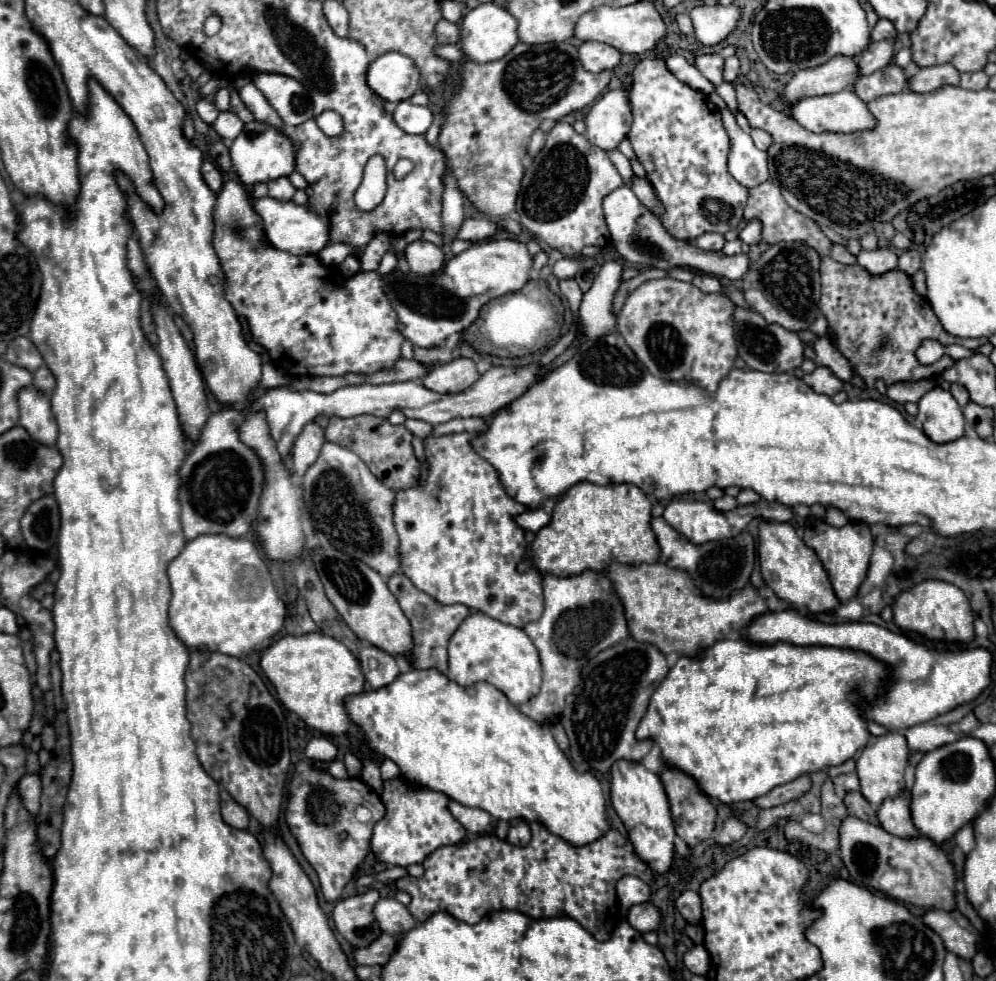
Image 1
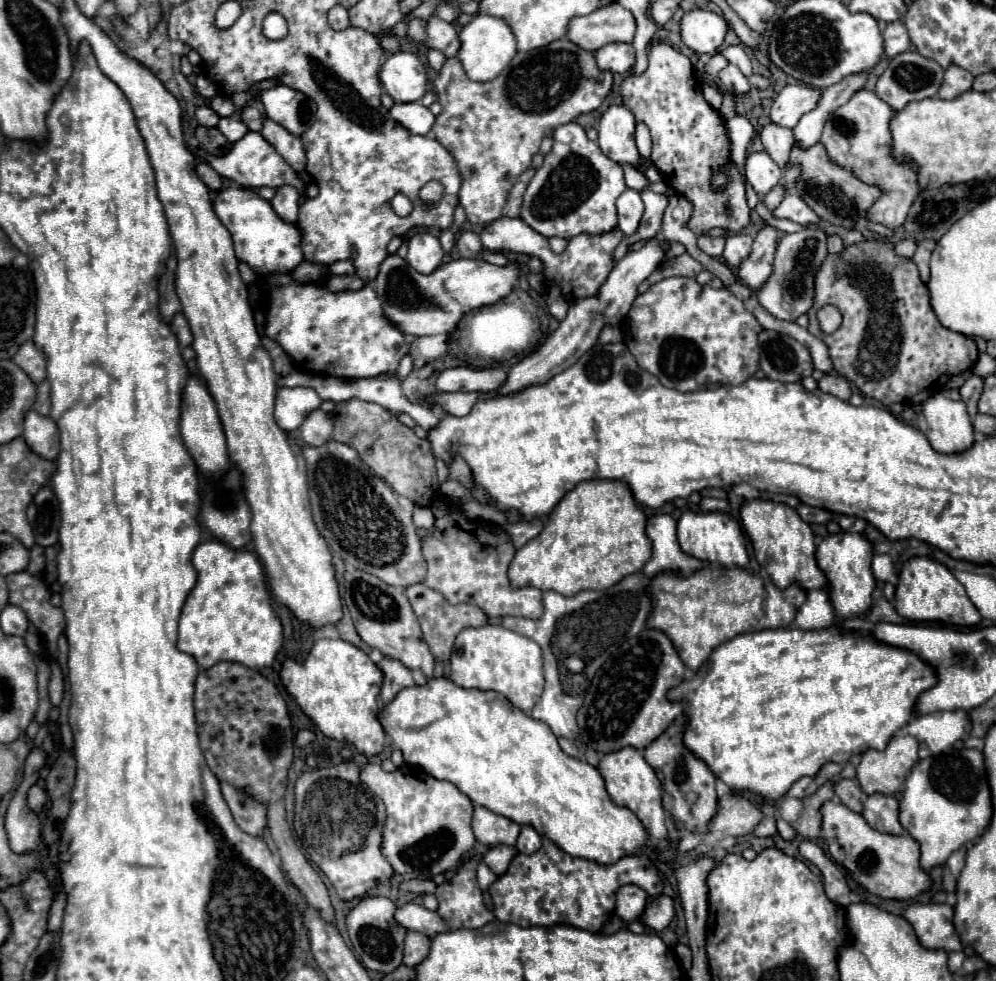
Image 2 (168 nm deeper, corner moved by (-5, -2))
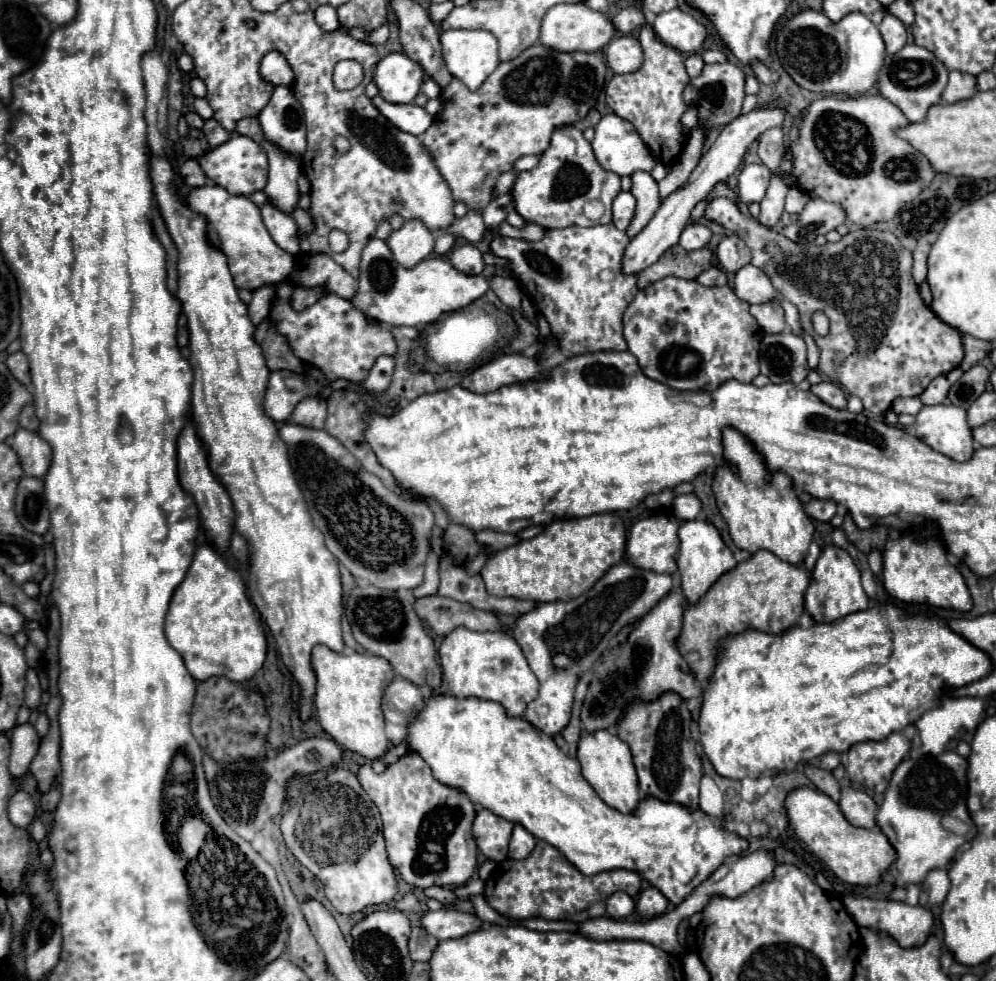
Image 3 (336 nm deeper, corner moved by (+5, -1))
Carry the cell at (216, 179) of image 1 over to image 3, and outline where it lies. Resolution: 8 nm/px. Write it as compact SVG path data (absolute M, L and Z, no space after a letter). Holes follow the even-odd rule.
M195 159L185 161L179 169L179 175L183 177L185 185L189 185L189 187L203 187L207 183L207 175L203 173L203 169L199 167L199 163Z

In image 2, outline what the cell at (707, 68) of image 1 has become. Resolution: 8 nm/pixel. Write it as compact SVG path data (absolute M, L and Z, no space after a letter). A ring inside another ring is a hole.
M729 64L727 68L721 70L719 80L721 80L719 88L725 88L727 92L733 92L733 96L747 96L749 90L751 90L751 84L747 82L747 78L733 64Z

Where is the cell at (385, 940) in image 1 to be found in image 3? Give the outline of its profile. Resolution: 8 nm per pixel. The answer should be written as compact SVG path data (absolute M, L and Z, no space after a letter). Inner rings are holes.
M413 927L409 935L409 957L413 961L427 961L437 943L439 941L433 935L429 935L423 927Z

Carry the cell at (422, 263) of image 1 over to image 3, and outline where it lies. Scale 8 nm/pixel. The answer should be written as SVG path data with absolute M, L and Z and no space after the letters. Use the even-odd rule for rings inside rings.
M405 221L399 231L393 231L387 239L389 249L393 251L399 265L413 269L425 257L433 253L435 237L421 221Z

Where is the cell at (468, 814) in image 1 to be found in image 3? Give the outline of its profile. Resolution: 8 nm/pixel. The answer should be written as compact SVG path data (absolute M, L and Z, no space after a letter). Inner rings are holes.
M479 809L473 821L473 837L479 851L493 861L503 861L507 857L507 845L513 831L513 823L493 815L487 809Z

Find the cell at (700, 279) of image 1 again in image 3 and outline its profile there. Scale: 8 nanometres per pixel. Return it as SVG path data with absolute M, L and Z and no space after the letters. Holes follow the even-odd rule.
M709 267L697 275L697 281L707 287L721 287L721 285L727 285L727 275L725 275L725 271L721 271L717 267Z

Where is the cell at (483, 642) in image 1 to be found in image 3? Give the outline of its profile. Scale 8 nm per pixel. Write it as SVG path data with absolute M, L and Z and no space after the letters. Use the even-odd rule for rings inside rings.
M457 627L443 639L443 645L439 647L439 661L443 682L437 694L491 699L501 703L513 717L521 717L527 703L537 697L537 677L529 669L529 663L519 643L505 631L479 633L465 627Z

